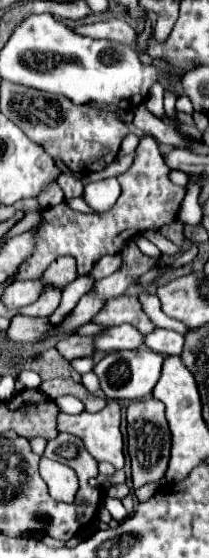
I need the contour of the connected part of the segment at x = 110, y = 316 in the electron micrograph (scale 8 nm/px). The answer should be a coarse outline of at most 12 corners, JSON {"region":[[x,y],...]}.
{"region":[[137,297],[109,299],[95,323],[131,323],[141,333],[155,331]]}

